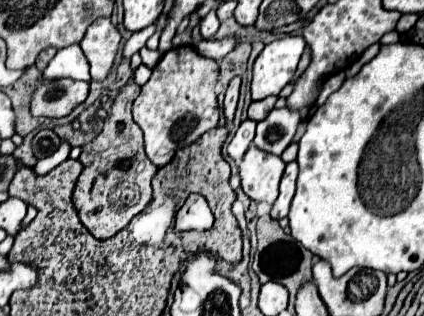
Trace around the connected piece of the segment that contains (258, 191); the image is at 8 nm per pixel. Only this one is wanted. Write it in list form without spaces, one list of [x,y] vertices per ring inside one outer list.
[[[250,145],[240,163],[240,179],[244,193],[254,201],[274,203],[278,197],[278,183],[284,173],[284,161],[278,155],[264,153]]]

